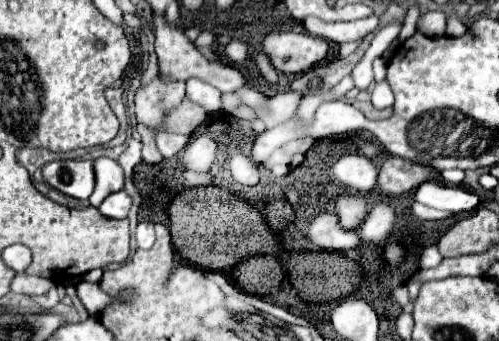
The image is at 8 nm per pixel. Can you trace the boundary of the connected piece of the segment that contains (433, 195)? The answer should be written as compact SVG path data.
M424 182L416 188L416 202L448 210L448 212L466 212L480 206L480 196L474 192L466 192L462 188L450 188L436 182Z

